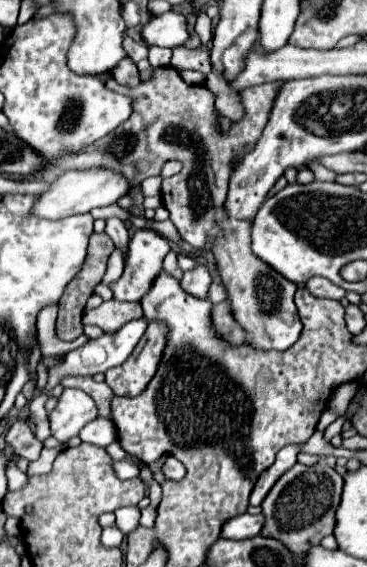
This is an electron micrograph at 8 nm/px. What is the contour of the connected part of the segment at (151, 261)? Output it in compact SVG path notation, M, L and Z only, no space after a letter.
M137 230L129 242L129 258L119 282L111 284L115 300L139 302L161 272L161 262L169 254L167 238L153 230Z

